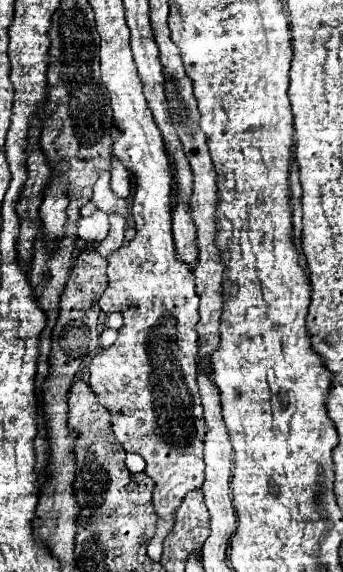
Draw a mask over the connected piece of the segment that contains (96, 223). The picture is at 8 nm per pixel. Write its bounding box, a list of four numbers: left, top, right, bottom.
[76,212,108,242]

